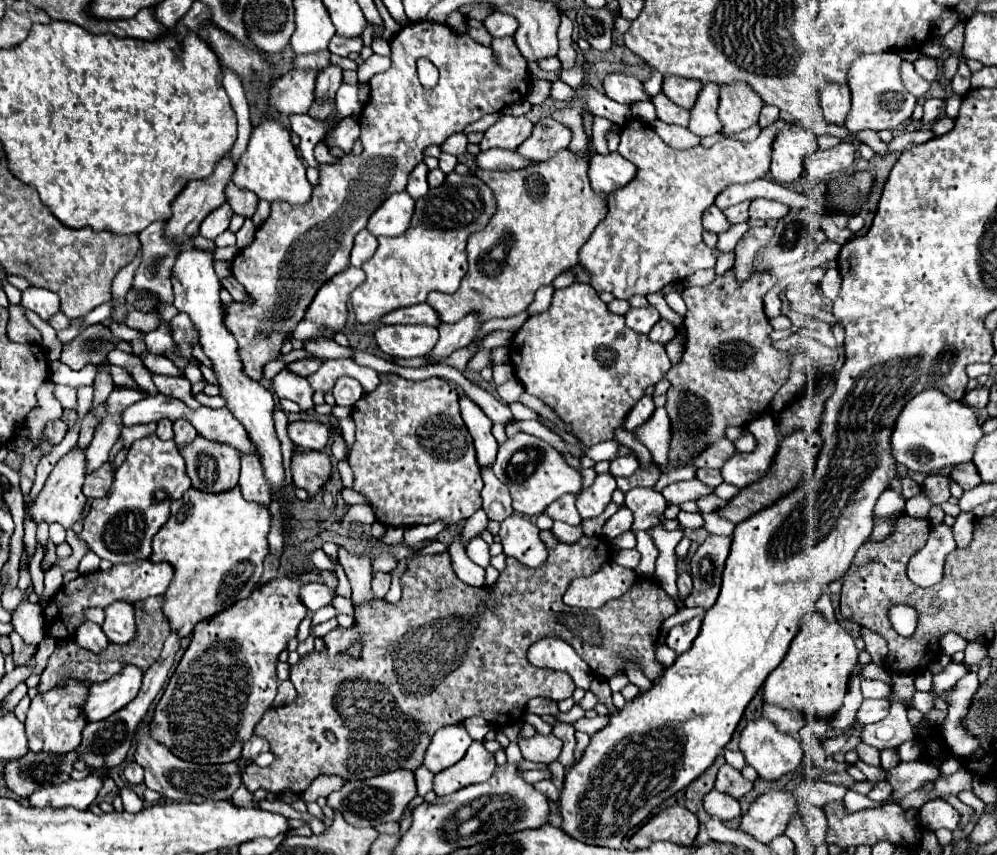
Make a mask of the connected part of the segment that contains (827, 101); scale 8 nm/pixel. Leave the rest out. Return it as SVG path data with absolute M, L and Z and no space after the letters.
M824 84L820 90L820 106L826 122L842 126L850 110L850 88L846 84Z

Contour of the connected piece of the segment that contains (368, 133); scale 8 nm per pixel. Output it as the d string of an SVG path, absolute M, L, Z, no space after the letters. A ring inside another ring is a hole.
M422 20L404 26L398 36L392 38L390 48L392 66L370 78L370 100L360 114L362 154L358 158L340 158L340 162L332 166L320 166L320 184L312 190L312 200L308 204L296 208L294 204L284 204L284 200L272 202L272 212L264 226L258 228L254 242L240 250L232 260L234 278L244 286L252 302L232 300L230 304L224 304L224 324L228 324L228 330L236 336L240 360L244 360L244 372L248 372L252 380L264 378L264 366L278 358L282 344L292 338L296 324L304 318L308 304L314 300L322 284L350 266L354 236L366 228L372 212L390 194L406 188L410 172L424 158L424 148L430 144L440 146L452 134L462 132L466 124L476 122L486 114L502 112L508 104L526 98L530 88L528 62L516 48L514 36L494 38L490 46L484 46L468 34L454 34L446 24ZM420 56L426 56L440 72L440 80L432 90L418 82L416 60Z

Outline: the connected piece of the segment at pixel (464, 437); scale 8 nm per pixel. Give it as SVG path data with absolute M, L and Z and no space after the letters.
M380 374L380 386L354 404L352 418L356 422L356 442L348 454L348 464L356 480L354 490L368 498L380 524L416 526L432 524L436 520L458 524L482 506L482 476L472 436L460 418L458 392L446 380L428 378L410 382L396 374Z

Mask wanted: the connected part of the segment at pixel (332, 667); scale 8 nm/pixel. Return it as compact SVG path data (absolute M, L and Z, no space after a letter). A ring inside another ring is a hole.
M552 530L541 531L540 538L550 552L548 560L540 568L532 570L508 557L494 588L472 588L460 582L446 552L408 560L406 572L402 574L406 576L406 582L402 580L402 598L398 604L374 600L372 604L358 606L356 624L352 628L332 630L322 638L326 644L324 652L314 650L290 668L290 682L294 684L298 698L288 706L270 708L254 730L258 736L268 740L270 752L276 754L276 760L266 768L248 766L244 770L246 788L250 792L264 788L280 796L286 790L296 794L304 792L320 774L336 774L346 780L366 780L398 768L414 772L424 762L424 752L436 730L442 726L462 724L466 718L482 716L486 722L502 728L522 720L520 712L530 698L542 696L554 702L570 698L574 684L566 672L536 668L526 658L528 646L544 636L566 640L590 666L596 678L610 680L626 670L626 662L634 662L648 680L656 682L666 670L656 660L660 626L668 616L676 614L676 604L668 598L660 584L654 584L650 578L638 578L630 592L610 600L600 610L570 608L562 602L566 588L574 578L594 574L610 558L608 540L600 536L582 536L578 542L566 544L560 542ZM358 636L364 640L364 650L362 656L354 660L344 650ZM328 730L336 736L336 742L328 742L326 734L322 734Z

